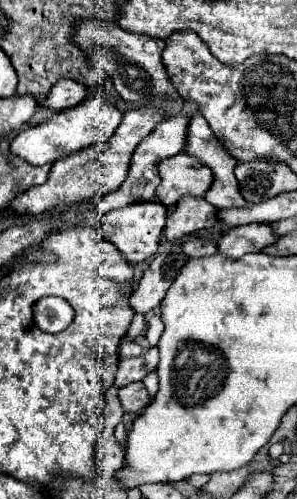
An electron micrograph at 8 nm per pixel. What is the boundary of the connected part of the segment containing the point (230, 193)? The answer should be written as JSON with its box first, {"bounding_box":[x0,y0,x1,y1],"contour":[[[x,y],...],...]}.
{"bounding_box":[184,113,246,209],"contour":[[[194,113],[192,121],[188,123],[188,137],[186,137],[186,147],[184,151],[192,157],[196,157],[202,165],[208,165],[208,169],[212,171],[212,185],[208,189],[208,193],[204,195],[204,199],[214,205],[216,209],[230,209],[230,207],[246,207],[246,201],[242,199],[240,191],[238,191],[238,181],[234,177],[234,167],[236,167],[236,159],[228,155],[228,151],[220,145],[220,141],[216,139],[216,135],[212,133],[210,125],[204,121],[202,113]]]}

